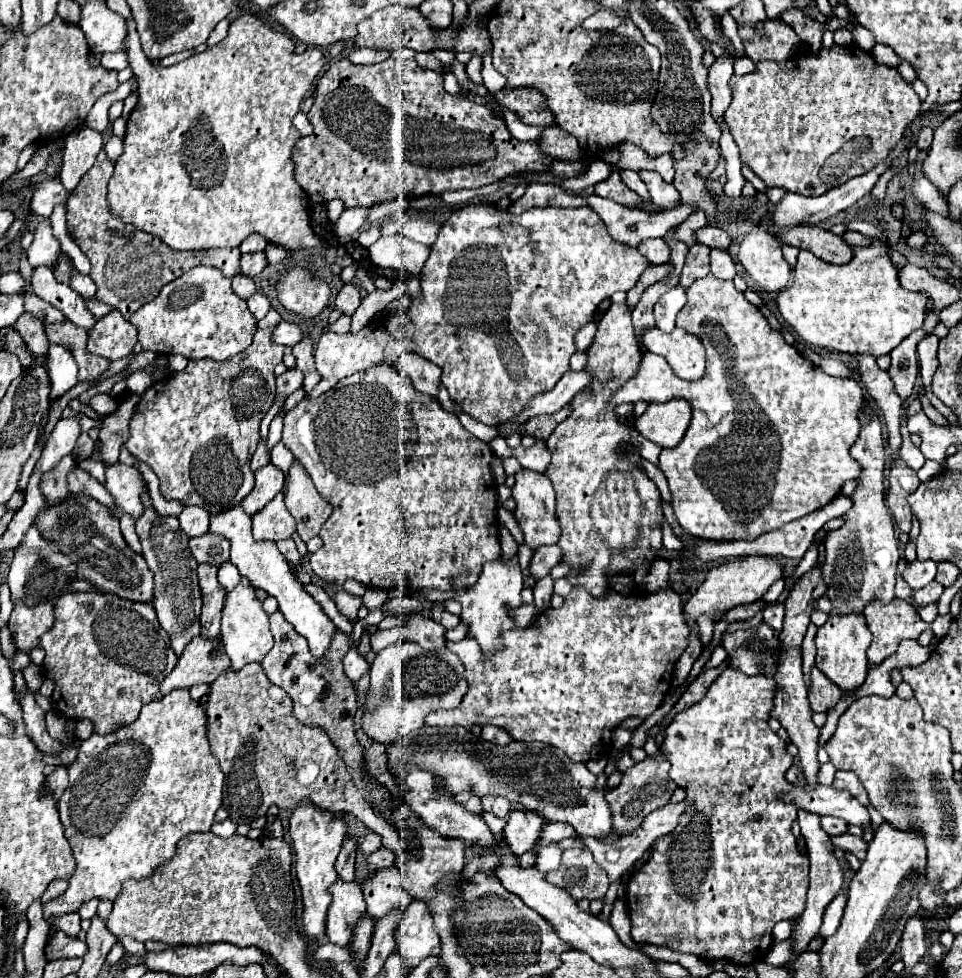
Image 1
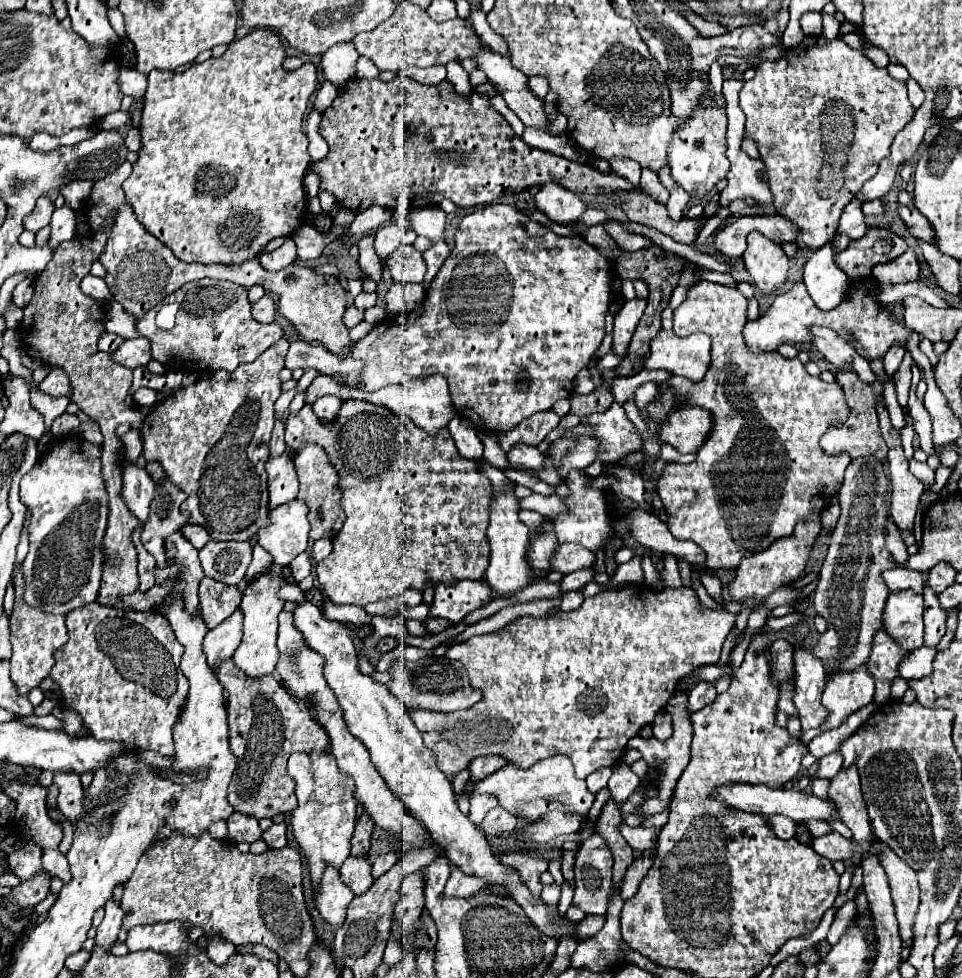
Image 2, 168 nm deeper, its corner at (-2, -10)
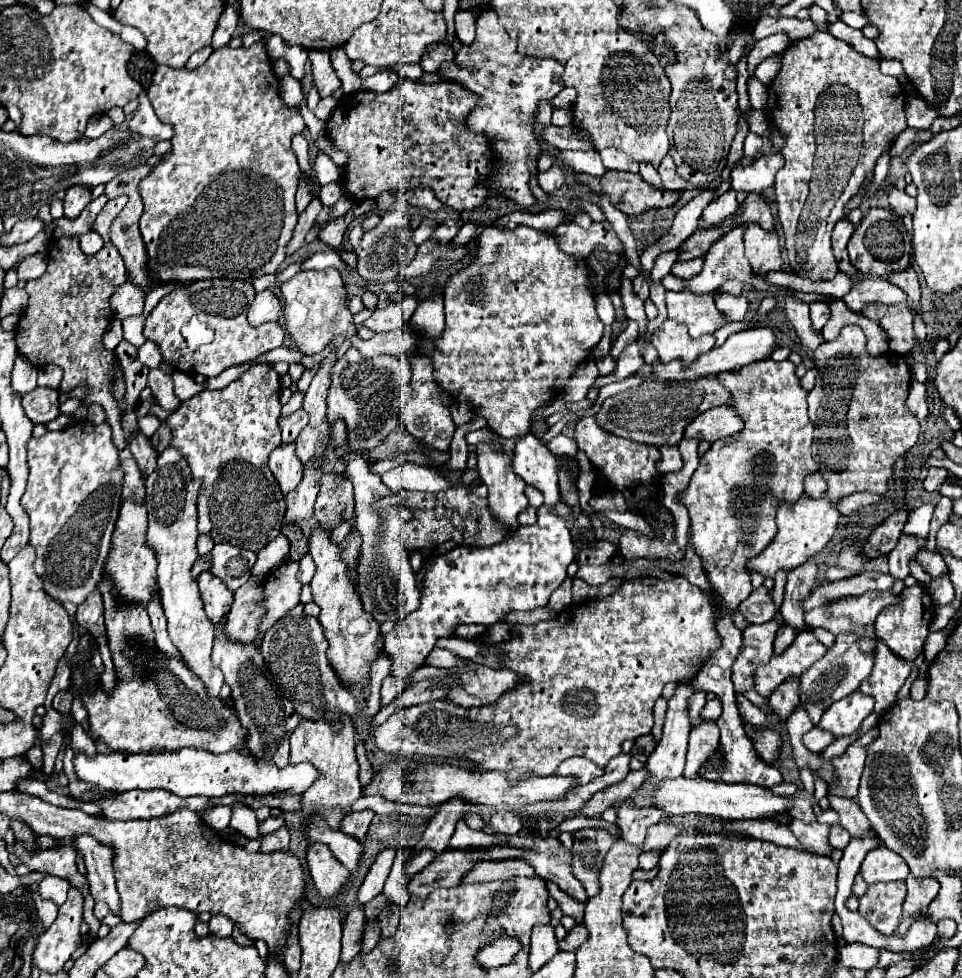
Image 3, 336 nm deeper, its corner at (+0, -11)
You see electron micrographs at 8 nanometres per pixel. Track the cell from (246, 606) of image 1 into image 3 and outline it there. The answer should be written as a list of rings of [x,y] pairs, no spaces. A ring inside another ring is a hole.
[[[288,561],[266,577],[266,585],[264,585],[264,589],[266,589],[266,597],[264,597],[266,615],[262,617],[260,633],[254,639],[254,645],[260,645],[266,629],[270,629],[270,625],[274,621],[278,621],[288,609],[292,609],[294,605],[300,603],[302,583],[296,579],[298,567],[300,567],[298,561]]]

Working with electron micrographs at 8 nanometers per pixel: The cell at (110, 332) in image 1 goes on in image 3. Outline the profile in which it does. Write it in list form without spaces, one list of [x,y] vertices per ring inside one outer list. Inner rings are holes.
[[[146,341],[146,343],[138,349],[138,359],[140,359],[146,367],[150,367],[150,369],[158,367],[160,361],[162,361],[160,347],[158,347],[154,341]]]

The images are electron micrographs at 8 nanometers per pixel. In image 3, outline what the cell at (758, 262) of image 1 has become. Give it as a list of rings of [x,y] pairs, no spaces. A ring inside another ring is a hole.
[[[748,223],[744,229],[746,259],[756,273],[766,275],[768,271],[782,269],[782,249],[778,231],[764,231],[758,223]]]

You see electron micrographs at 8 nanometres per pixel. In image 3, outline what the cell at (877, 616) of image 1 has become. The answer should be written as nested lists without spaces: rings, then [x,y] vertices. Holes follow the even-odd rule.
[[[878,641],[878,649],[874,655],[874,667],[872,673],[866,681],[862,681],[860,691],[864,695],[874,697],[876,705],[874,705],[874,713],[880,717],[884,711],[888,711],[898,697],[900,687],[904,685],[904,681],[910,675],[910,669],[914,665],[922,665],[924,655],[921,653],[914,661],[902,661],[896,659],[894,653],[890,653],[886,649],[886,645],[882,641]]]

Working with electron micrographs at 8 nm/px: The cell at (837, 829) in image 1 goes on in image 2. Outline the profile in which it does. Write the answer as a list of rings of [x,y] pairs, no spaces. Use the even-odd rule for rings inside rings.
[[[810,820],[806,826],[808,826],[810,834],[812,834],[812,836],[816,836],[816,838],[818,838],[818,836],[826,836],[826,834],[834,832],[834,830],[832,830],[832,826],[830,826],[826,820]]]

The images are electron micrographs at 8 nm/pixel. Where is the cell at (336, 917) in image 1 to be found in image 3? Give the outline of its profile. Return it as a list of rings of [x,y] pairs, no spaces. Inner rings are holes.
[[[312,843],[306,849],[306,863],[316,889],[324,897],[334,897],[348,883],[348,869],[332,855],[324,843]]]

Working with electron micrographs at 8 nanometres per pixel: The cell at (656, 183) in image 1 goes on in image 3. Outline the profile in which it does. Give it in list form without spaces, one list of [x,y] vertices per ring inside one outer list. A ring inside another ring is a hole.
[[[642,161],[642,163],[640,163],[640,175],[642,175],[642,179],[644,179],[646,183],[650,183],[650,185],[654,185],[654,187],[660,187],[660,185],[662,185],[658,171],[656,171],[648,161]]]

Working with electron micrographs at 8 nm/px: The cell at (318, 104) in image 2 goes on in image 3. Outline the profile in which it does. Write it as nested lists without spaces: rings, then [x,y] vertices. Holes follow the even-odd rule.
[[[310,51],[308,53],[312,61],[312,73],[314,73],[314,85],[320,91],[320,97],[330,97],[336,89],[342,87],[340,79],[336,77],[332,65],[330,65],[330,55],[328,51]]]

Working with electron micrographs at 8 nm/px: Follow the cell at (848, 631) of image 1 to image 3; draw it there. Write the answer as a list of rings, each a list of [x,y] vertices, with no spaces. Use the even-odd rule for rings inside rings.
[[[852,693],[842,701],[836,701],[826,713],[822,715],[820,729],[830,731],[834,737],[846,737],[858,733],[862,721],[872,713],[874,699],[864,693]]]

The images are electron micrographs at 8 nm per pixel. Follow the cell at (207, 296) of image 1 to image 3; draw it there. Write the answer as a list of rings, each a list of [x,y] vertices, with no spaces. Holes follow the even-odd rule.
[[[206,279],[206,281],[194,281],[186,287],[178,287],[172,293],[168,293],[148,315],[144,337],[158,343],[162,357],[166,363],[170,363],[174,369],[188,373],[188,375],[202,375],[202,377],[216,377],[224,369],[240,363],[248,363],[256,359],[258,355],[276,349],[284,341],[284,331],[278,323],[268,323],[266,327],[252,327],[246,319],[248,307],[254,301],[254,285],[250,281],[230,281],[230,279]],[[190,317],[198,317],[200,321],[208,323],[216,337],[210,345],[200,347],[198,351],[190,351],[186,347],[184,337],[180,335],[180,329],[184,323],[190,321]]]

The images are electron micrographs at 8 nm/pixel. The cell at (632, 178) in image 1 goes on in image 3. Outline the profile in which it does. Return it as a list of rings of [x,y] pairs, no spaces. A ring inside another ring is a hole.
[[[608,147],[608,149],[604,149],[600,155],[602,155],[602,161],[604,161],[604,167],[606,167],[606,169],[638,173],[638,163],[636,163],[630,155],[622,153],[622,151],[616,149],[616,147]]]

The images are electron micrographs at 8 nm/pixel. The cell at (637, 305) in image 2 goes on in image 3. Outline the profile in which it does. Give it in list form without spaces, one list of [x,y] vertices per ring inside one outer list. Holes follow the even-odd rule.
[[[674,249],[674,251],[664,251],[664,253],[660,253],[660,255],[656,257],[654,267],[652,267],[652,271],[650,271],[650,277],[652,277],[654,283],[660,283],[660,279],[670,273],[670,267],[678,261],[678,255],[680,255],[680,251]]]

